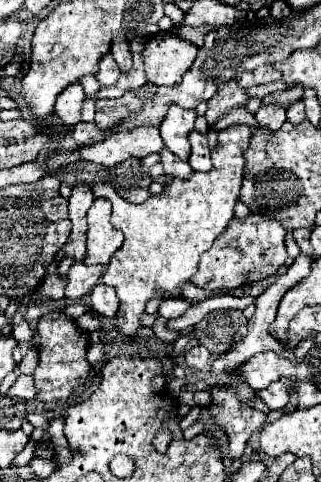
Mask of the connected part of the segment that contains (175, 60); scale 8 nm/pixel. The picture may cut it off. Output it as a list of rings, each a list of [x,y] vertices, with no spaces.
[[[159,32],[147,40],[143,50],[147,82],[155,86],[175,86],[191,68],[197,46],[177,38],[171,32]]]

